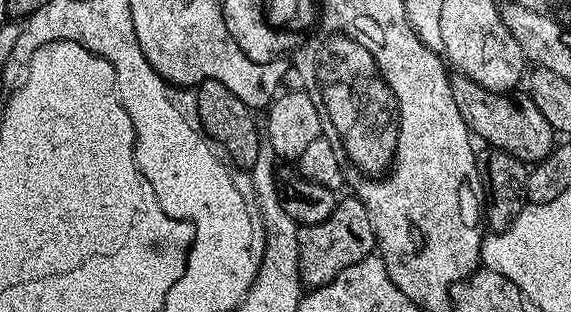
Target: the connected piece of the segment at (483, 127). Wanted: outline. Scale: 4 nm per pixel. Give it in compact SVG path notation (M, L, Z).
M460 75L450 76L449 82L455 107L459 107L459 115L463 115L470 134L477 139L482 137L490 150L509 153L524 163L541 163L553 153L555 134L551 123L543 119L543 111L539 111L539 107L535 107L527 95L513 97L517 95L493 93L470 77Z

